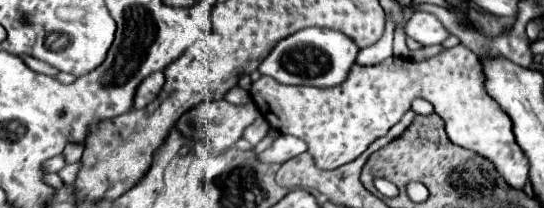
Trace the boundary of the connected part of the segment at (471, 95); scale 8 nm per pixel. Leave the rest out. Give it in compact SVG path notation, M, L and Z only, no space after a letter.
M464 45L446 49L420 63L392 55L374 67L354 65L350 77L334 89L292 87L262 75L252 83L250 95L274 129L308 143L308 153L320 169L336 169L354 161L372 141L386 135L390 127L400 121L412 105L412 99L422 97L430 101L444 119L450 141L490 159L502 177L516 189L522 189L528 179L528 161L514 141L512 121L486 93L482 63Z

